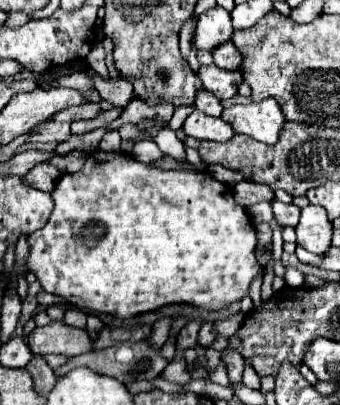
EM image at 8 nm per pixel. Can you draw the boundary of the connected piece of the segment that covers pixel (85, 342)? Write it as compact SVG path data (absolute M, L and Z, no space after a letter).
M51 322L47 326L37 326L29 336L27 344L33 354L65 354L77 356L93 350L93 342L85 330L67 326L65 322Z

